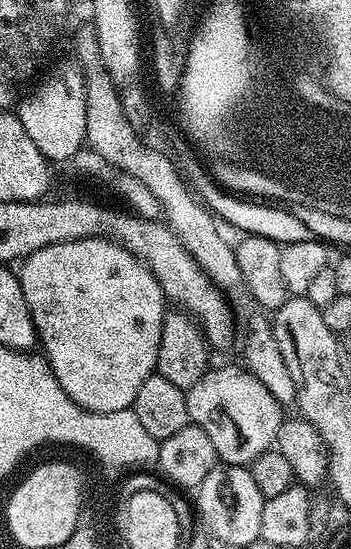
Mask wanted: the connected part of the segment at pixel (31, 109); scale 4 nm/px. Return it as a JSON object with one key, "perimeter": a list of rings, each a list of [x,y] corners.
{"perimeter":[[[72,66],[62,68],[50,75],[35,92],[30,92],[27,96],[25,93],[16,104],[18,120],[24,126],[24,130],[28,130],[28,138],[36,142],[36,150],[40,150],[40,154],[44,154],[47,160],[56,164],[71,161],[73,154],[81,150],[85,143],[87,128],[85,73],[79,67]]]}

